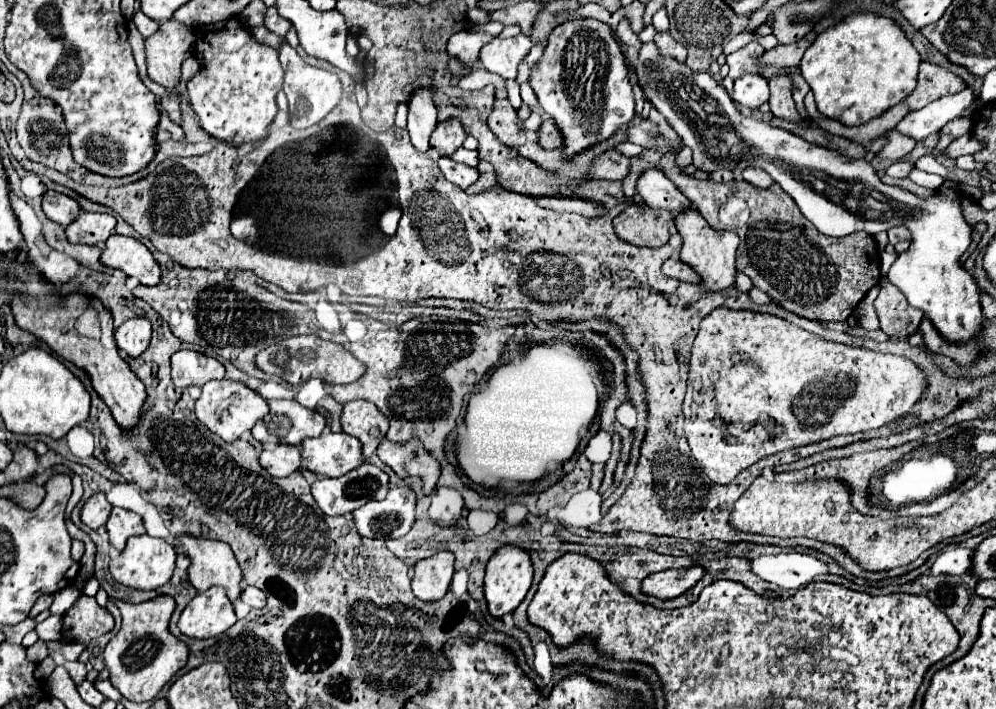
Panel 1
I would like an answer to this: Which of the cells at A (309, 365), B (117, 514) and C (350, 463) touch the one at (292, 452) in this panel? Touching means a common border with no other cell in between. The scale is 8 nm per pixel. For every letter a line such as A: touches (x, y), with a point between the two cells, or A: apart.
A: apart
B: apart
C: touches (300, 453)

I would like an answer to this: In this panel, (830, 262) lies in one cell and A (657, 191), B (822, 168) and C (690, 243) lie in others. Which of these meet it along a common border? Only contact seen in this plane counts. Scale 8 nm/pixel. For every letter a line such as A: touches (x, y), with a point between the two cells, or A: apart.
A: touches (677, 187)
B: touches (811, 222)
C: touches (721, 231)

